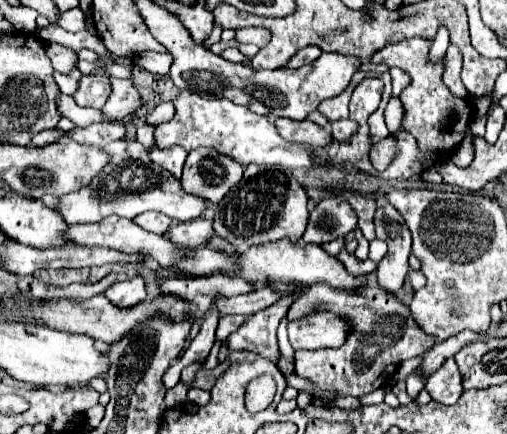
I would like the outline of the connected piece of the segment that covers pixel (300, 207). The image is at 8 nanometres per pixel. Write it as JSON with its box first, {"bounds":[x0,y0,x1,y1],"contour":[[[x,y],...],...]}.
{"bounds":[214,166,308,250],"contour":[[[246,166],[244,178],[220,200],[214,218],[214,230],[220,238],[228,240],[238,250],[252,244],[272,242],[288,236],[296,242],[308,224],[308,194],[296,178],[286,176],[282,168],[264,170],[264,166]]]}

